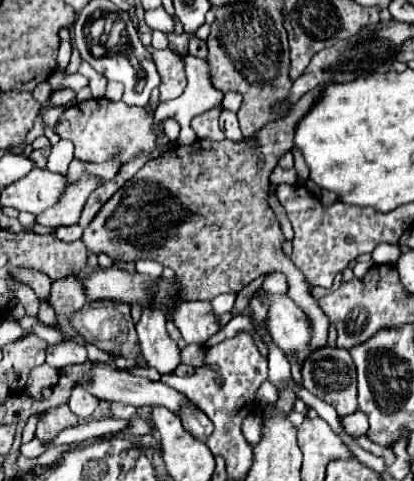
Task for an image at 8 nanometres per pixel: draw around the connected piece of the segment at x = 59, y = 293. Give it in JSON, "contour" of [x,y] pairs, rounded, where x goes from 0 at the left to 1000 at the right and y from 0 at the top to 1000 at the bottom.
{"contour":[[[162,574],[147,582],[133,582],[123,595],[123,607],[114,615],[114,628],[128,636],[138,665],[147,665],[143,682],[157,699],[157,707],[176,707],[196,719],[210,719],[210,707],[196,707],[196,694],[167,674],[167,657],[205,632],[205,603],[196,595],[196,582],[186,574]]]}

